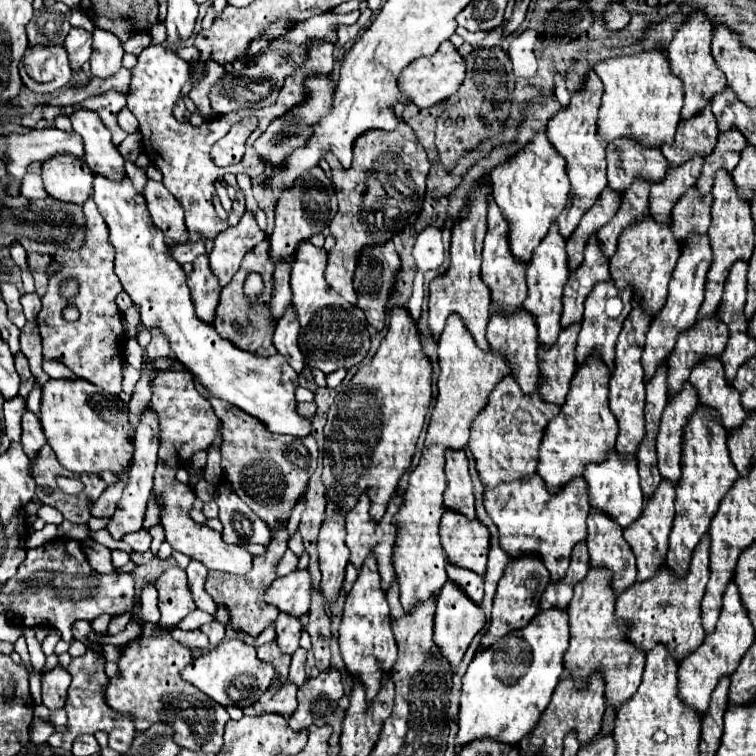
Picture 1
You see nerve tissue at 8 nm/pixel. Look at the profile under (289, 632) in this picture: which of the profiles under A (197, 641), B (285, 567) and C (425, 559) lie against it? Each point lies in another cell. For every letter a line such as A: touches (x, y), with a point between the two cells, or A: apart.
A: apart
B: apart
C: apart

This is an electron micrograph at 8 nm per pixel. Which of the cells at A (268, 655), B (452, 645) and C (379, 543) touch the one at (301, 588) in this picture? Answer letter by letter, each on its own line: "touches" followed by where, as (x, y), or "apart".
A: apart
B: apart
C: apart

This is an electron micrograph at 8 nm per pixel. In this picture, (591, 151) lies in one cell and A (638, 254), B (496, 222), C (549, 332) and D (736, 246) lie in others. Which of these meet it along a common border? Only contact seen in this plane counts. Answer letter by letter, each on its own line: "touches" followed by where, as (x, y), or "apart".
A: apart
B: apart
C: touches (559, 231)
D: apart

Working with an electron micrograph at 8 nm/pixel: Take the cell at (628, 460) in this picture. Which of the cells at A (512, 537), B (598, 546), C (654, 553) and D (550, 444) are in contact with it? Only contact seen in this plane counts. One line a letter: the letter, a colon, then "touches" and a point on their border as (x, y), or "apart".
A: touches (587, 491)
B: touches (608, 515)
C: touches (636, 517)
D: touches (597, 461)

